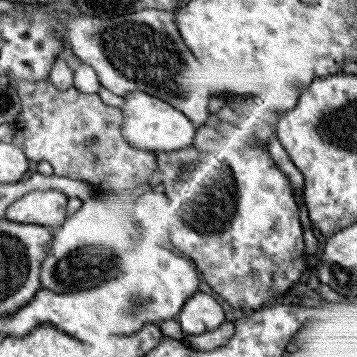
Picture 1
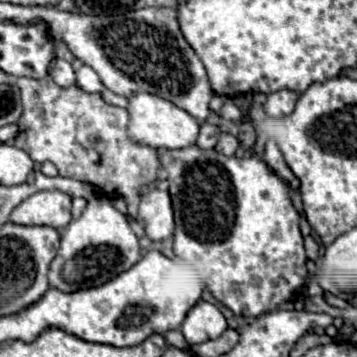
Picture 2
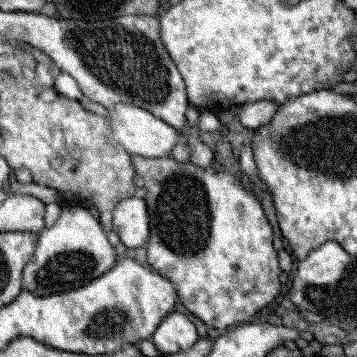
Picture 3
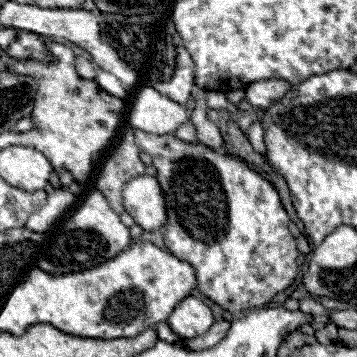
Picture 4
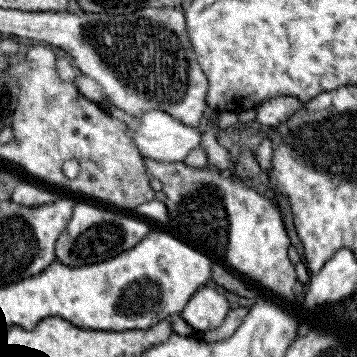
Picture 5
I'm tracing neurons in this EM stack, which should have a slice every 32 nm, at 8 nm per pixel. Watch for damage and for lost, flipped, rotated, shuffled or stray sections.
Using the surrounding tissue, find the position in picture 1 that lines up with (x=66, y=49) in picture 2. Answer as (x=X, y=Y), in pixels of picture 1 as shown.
(x=65, y=49)

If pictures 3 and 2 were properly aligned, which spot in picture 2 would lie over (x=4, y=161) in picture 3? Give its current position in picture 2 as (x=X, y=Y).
(x=29, y=156)

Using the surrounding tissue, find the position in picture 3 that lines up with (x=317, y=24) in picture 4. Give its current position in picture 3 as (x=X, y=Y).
(x=307, y=44)

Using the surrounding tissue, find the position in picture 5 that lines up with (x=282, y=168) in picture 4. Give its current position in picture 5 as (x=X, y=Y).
(x=287, y=186)

